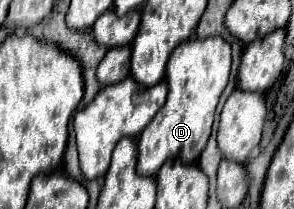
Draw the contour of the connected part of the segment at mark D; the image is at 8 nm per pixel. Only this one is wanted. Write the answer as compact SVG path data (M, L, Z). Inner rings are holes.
M219 36L205 40L187 40L179 44L167 62L167 102L161 112L147 124L137 142L137 172L141 176L155 176L161 164L169 156L183 154L185 162L195 162L203 152L211 126L215 108L223 88L227 86L231 70L231 48Z

